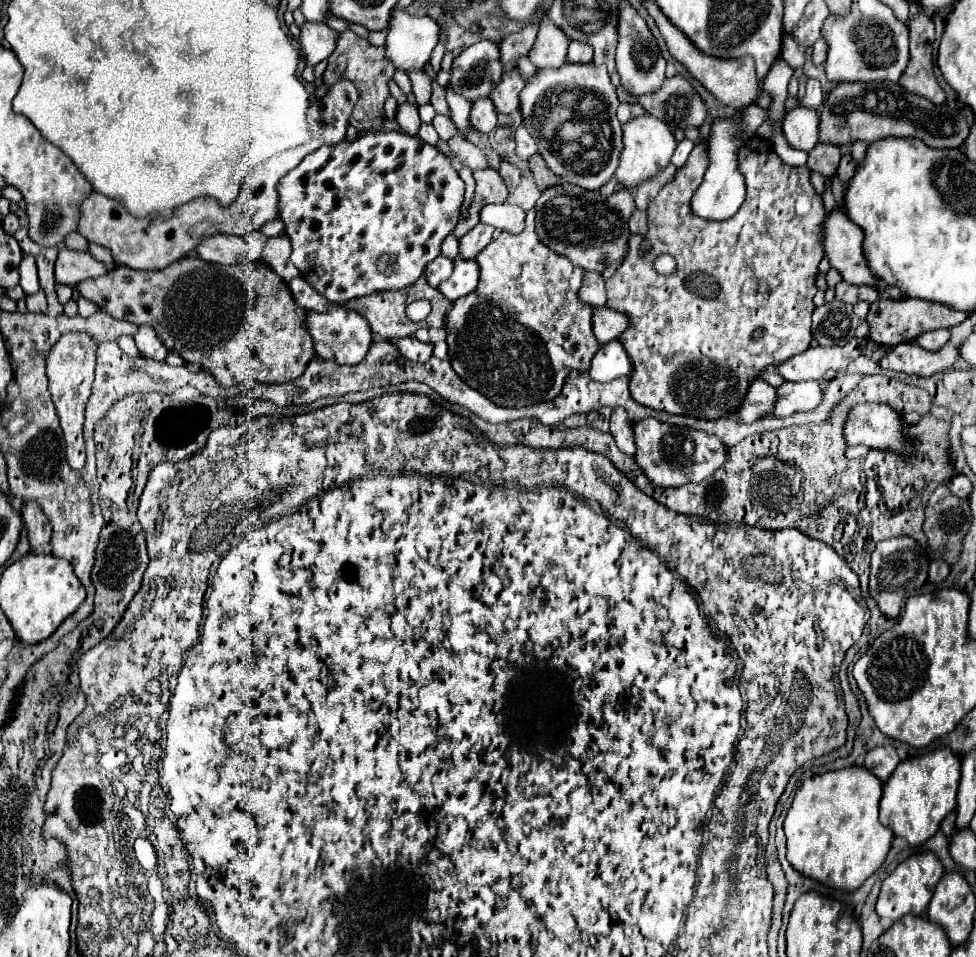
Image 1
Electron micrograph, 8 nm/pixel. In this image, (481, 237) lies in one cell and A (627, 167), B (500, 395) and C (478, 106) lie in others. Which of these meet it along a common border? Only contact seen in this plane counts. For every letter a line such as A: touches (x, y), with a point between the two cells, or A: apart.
A: apart
B: touches (482, 249)
C: apart

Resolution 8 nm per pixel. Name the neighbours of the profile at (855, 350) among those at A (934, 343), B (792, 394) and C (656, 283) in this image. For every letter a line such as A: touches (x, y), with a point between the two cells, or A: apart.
A: apart
B: touches (804, 380)
C: touches (793, 356)

